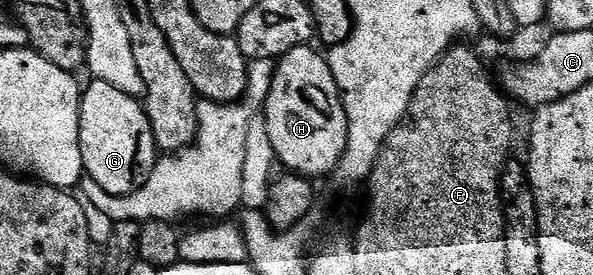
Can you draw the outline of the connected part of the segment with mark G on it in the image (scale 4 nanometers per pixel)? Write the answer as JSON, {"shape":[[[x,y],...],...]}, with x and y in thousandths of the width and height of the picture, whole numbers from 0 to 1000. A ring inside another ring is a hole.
{"shape":[[[165,284],[138,324],[133,371],[133,513],[137,516],[137,575],[145,636],[170,676],[170,691],[184,691],[184,705],[216,713],[251,647],[265,578],[265,542],[258,473],[251,458],[248,407],[229,353],[214,335],[197,327],[197,313],[184,313],[184,298]]]}

